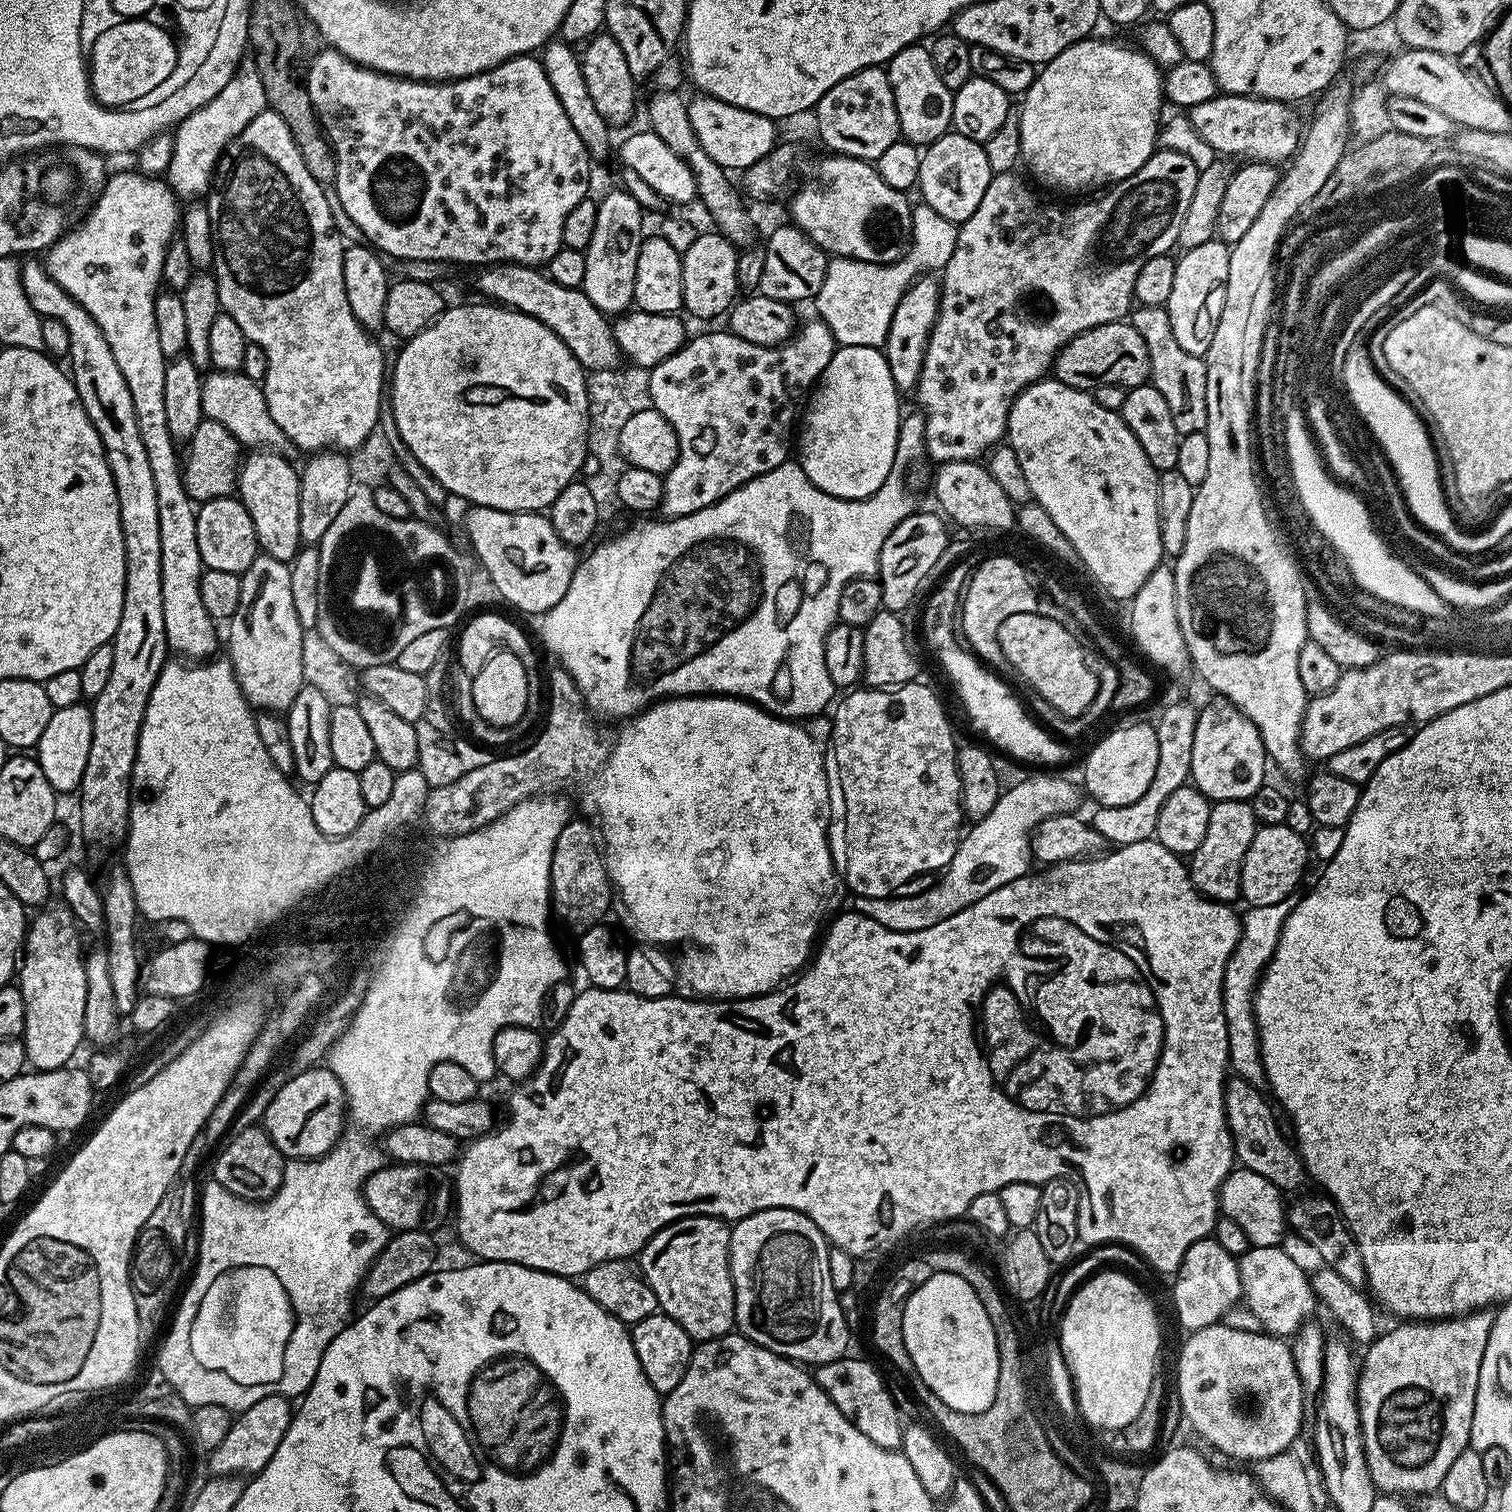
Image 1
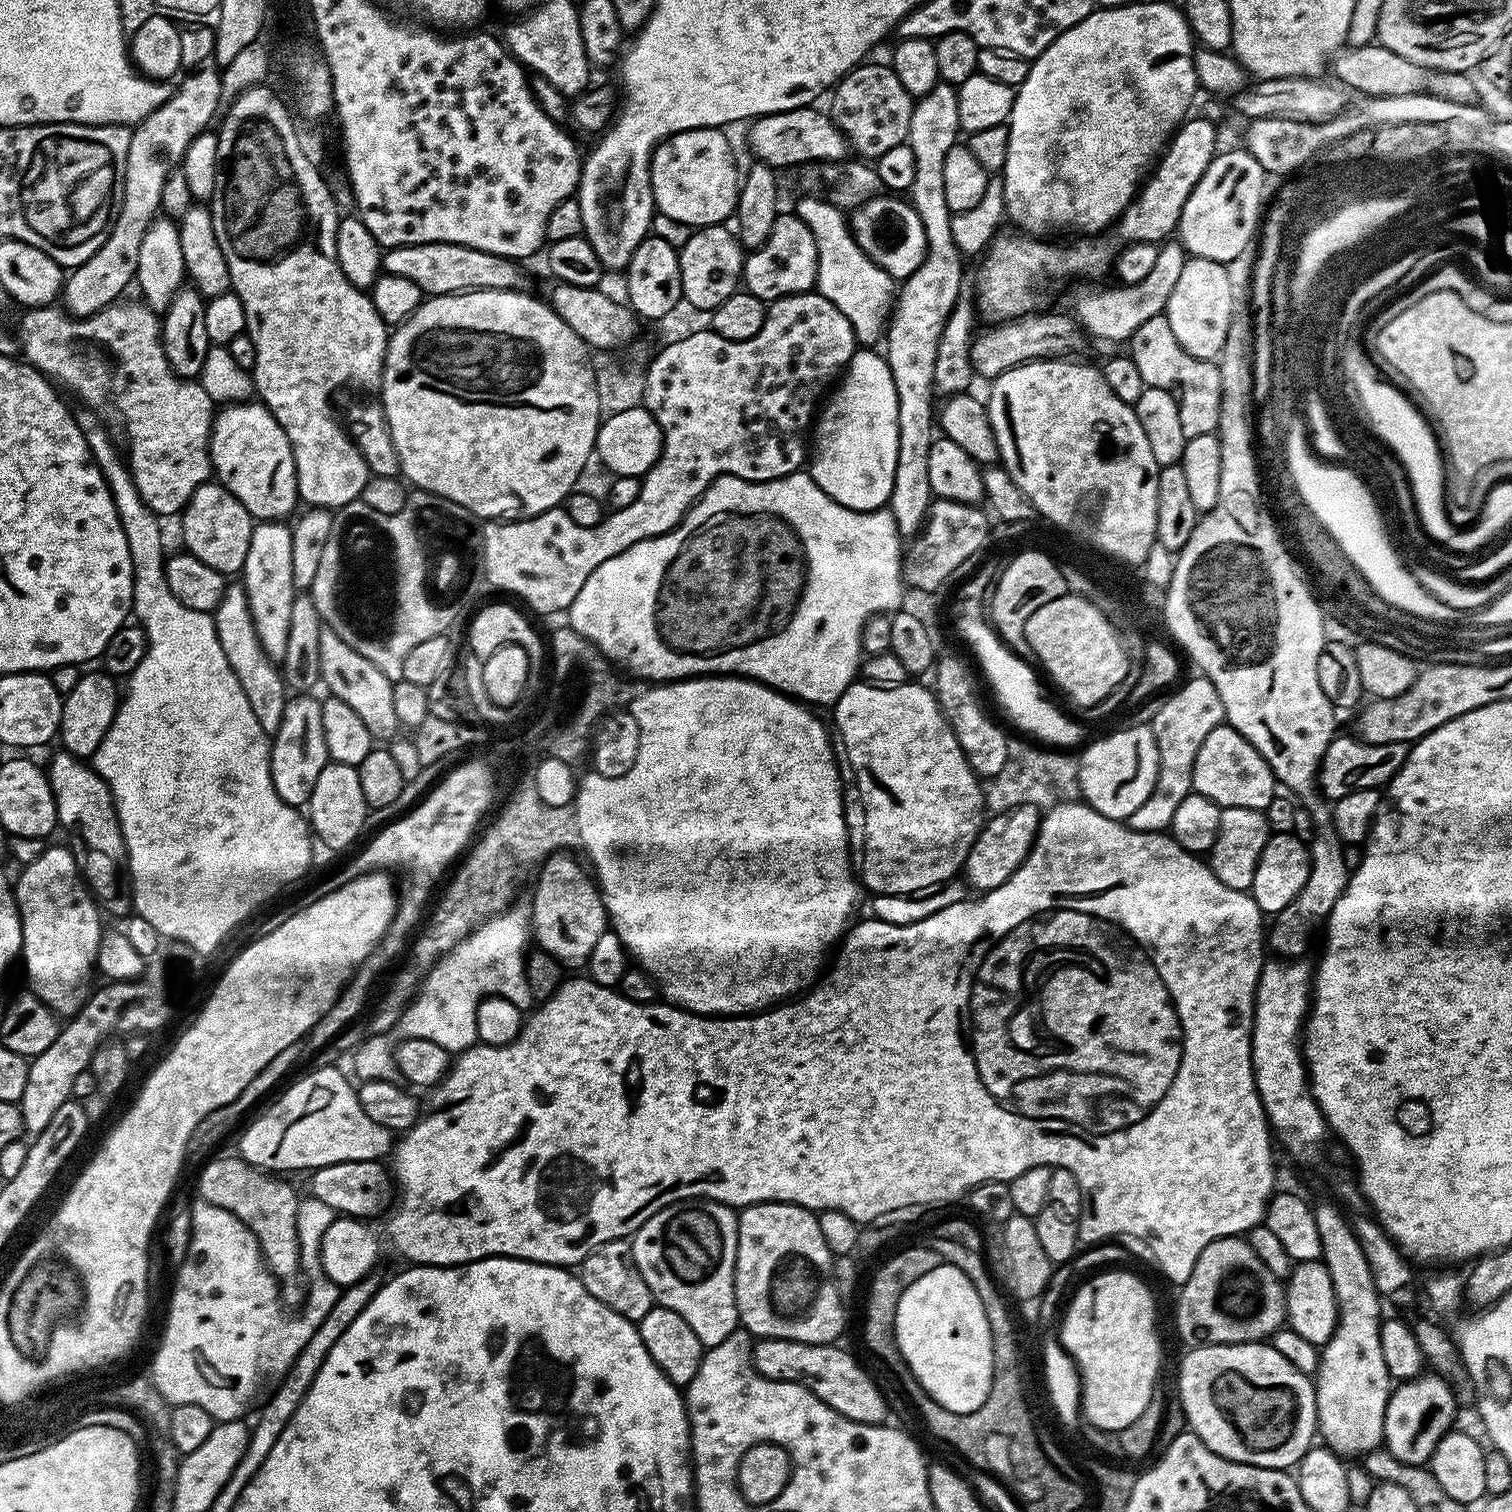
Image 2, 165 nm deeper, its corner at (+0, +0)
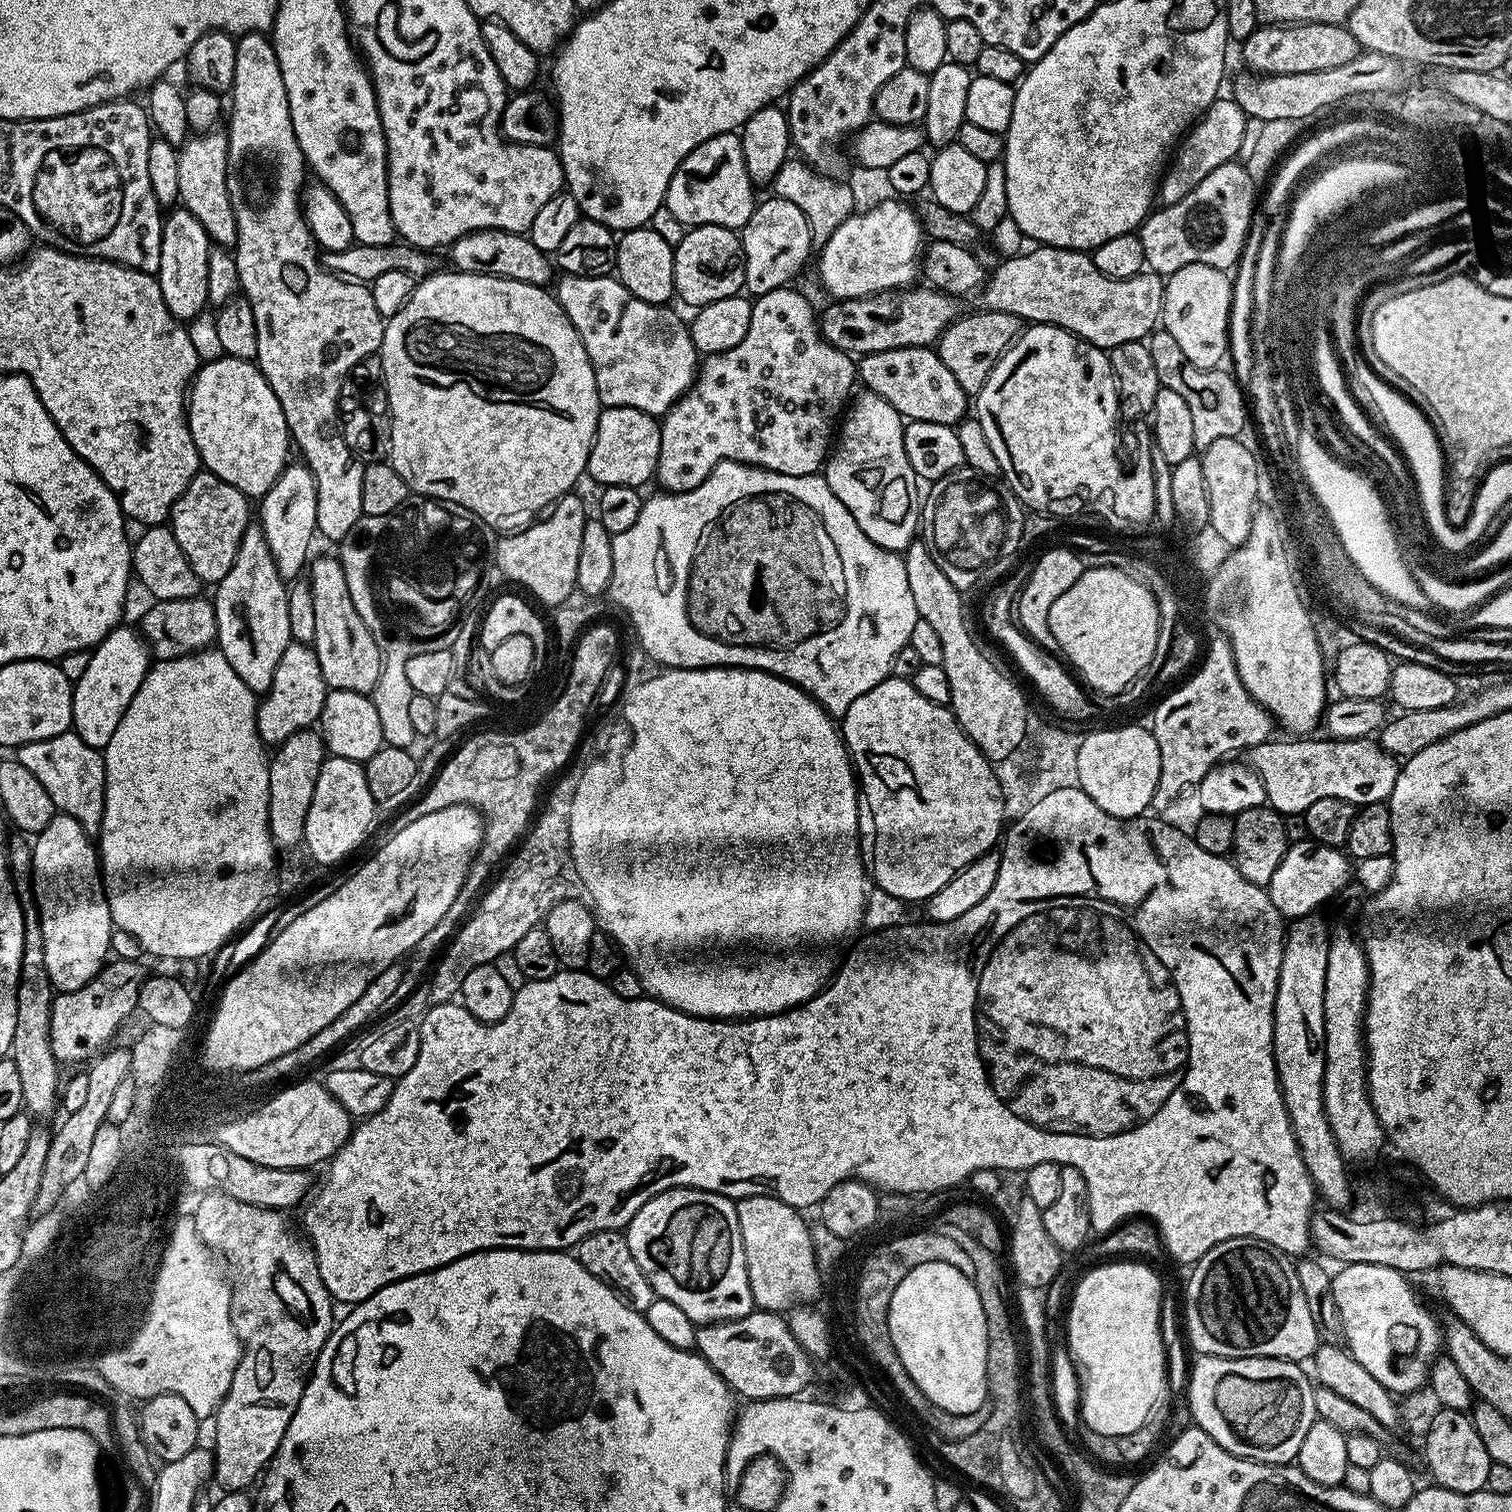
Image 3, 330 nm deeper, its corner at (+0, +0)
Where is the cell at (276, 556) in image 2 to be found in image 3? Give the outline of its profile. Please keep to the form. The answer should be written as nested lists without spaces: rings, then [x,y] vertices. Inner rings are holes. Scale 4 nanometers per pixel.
[[[303,462],[289,463],[284,473],[270,486],[270,490],[259,501],[260,520],[258,526],[264,531],[264,545],[272,555],[272,565],[281,580],[291,582],[305,571],[309,563],[308,551],[312,548],[312,539],[317,539],[316,519],[318,518],[318,494],[314,474]]]

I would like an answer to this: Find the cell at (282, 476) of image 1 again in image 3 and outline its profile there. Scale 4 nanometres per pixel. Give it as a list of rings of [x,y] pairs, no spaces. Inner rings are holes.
[[[222,355],[216,360],[201,363],[188,389],[186,415],[201,465],[222,478],[222,482],[230,482],[230,486],[234,486],[244,496],[264,497],[290,463],[290,437],[286,414],[282,414],[282,402],[278,402],[268,380],[251,360]]]

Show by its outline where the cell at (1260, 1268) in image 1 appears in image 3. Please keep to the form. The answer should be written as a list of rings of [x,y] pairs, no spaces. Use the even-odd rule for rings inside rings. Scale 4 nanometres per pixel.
[[[1346,1264],[1339,1270],[1340,1273],[1336,1272],[1331,1277],[1331,1294],[1341,1320],[1343,1343],[1353,1358],[1393,1394],[1412,1393],[1425,1387],[1430,1380],[1432,1365],[1441,1355],[1444,1333],[1441,1321],[1436,1321],[1435,1314],[1420,1301],[1419,1294],[1412,1289],[1412,1284],[1408,1281],[1411,1279],[1390,1266]]]

